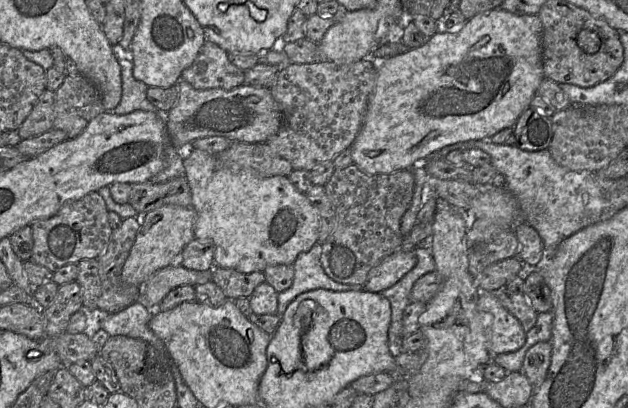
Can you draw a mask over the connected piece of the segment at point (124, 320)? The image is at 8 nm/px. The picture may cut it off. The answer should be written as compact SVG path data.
M135 302L118 313L111 314L102 322L101 328L109 336L126 336L149 343L164 355L170 365L171 357L163 341L148 326L153 312L147 310L139 302Z

